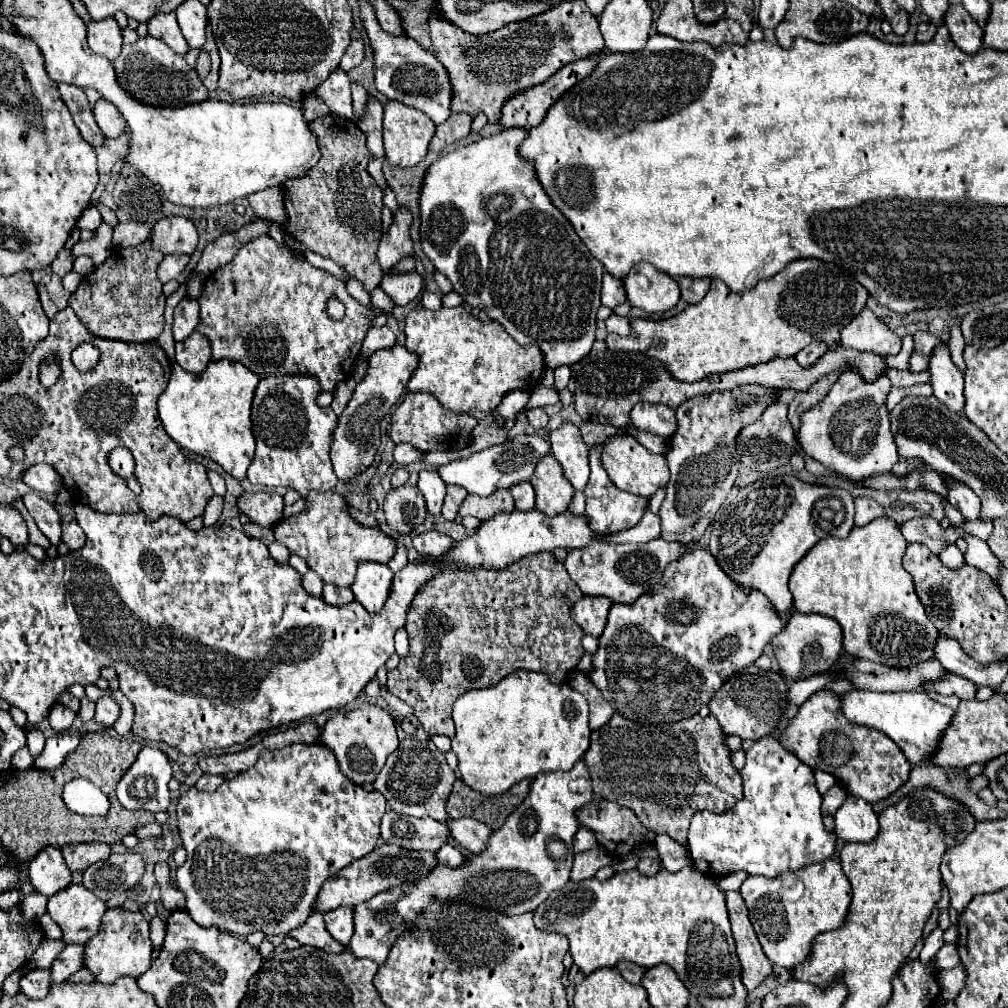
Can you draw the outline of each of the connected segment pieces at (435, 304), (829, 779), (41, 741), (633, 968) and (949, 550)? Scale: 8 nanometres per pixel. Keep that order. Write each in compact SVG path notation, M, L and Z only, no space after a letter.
M425 290L423 298L421 298L421 306L427 308L427 310L437 310L441 306L441 298L435 294L435 292L429 292Z
M815 772L815 780L817 780L817 790L821 792L821 794L825 794L837 780L835 780L835 776L831 776L829 772Z
M33 728L27 732L27 748L33 758L37 758L41 754L41 750L45 748L45 736L39 728Z
M619 962L617 968L619 968L621 976L623 976L627 982L631 982L631 984L641 984L641 978L643 978L645 968L641 968L641 966L633 964L633 962Z
M949 544L947 548L943 548L943 552L939 554L939 558L941 558L941 562L943 562L945 566L949 566L949 568L959 568L959 566L965 562L963 554L959 552L959 548L957 548L955 544Z

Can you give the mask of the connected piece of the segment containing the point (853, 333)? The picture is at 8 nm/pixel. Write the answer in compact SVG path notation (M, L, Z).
M863 308L863 312L841 330L841 346L879 356L893 356L901 350L901 338L889 330L883 318L869 308Z

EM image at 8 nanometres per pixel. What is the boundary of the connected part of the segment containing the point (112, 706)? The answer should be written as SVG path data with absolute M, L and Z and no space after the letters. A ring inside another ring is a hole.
M109 694L101 696L95 708L95 722L103 728L111 728L117 718L119 718L119 704Z

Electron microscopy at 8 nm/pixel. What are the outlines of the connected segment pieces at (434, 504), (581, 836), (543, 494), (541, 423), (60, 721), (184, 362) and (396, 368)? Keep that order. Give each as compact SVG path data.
M419 472L419 484L417 488L421 490L425 504L427 504L427 512L433 516L441 514L441 504L445 498L445 482L441 480L441 476L437 472Z
M579 828L579 832L575 834L575 840L573 840L573 852L579 854L579 852L585 852L585 850L591 850L597 846L597 840L595 840L595 834L587 828Z
M549 454L535 466L531 484L535 488L535 508L547 516L555 516L567 510L575 488L565 480L559 462Z
M543 408L529 410L529 412L527 412L527 418L529 418L529 424L531 424L533 428L537 428L537 430L545 428L545 426L547 426L547 422L549 422L549 416L545 414L545 410L543 410Z
M57 702L55 708L51 708L51 712L49 712L49 722L51 722L53 730L57 730L57 732L67 732L67 730L71 728L75 716L77 716L77 714L75 714L73 710L69 710L67 706L63 706L63 704Z
M193 332L191 336L187 336L187 340L175 344L175 362L183 370L199 374L211 362L211 344L203 334Z
M395 344L391 348L377 350L375 354L371 354L367 372L365 372L363 380L355 386L353 398L349 400L347 408L339 416L337 428L333 432L329 458L331 458L337 478L341 482L349 482L349 480L357 478L361 472L365 472L375 462L375 454L381 446L379 424L391 412L391 408L401 400L403 390L405 390L413 370L417 368L415 360L417 358L407 348L403 348L399 344Z

